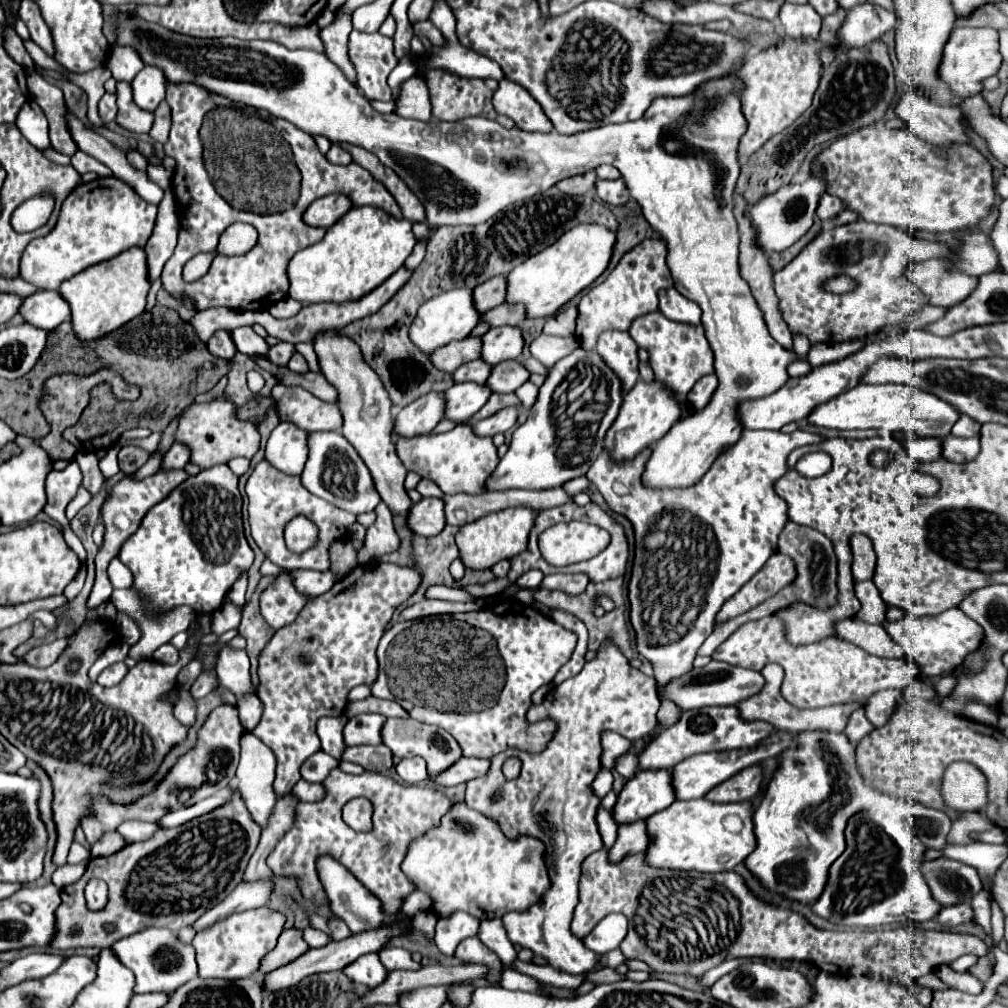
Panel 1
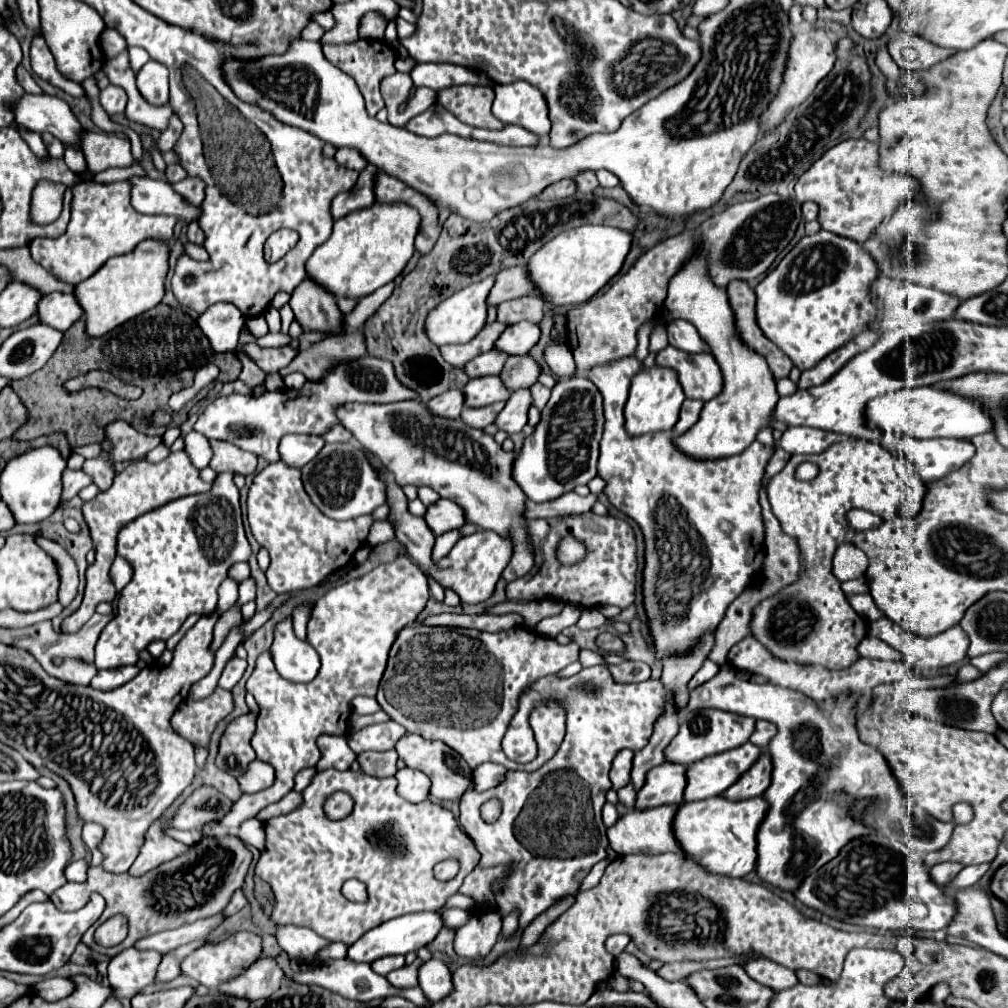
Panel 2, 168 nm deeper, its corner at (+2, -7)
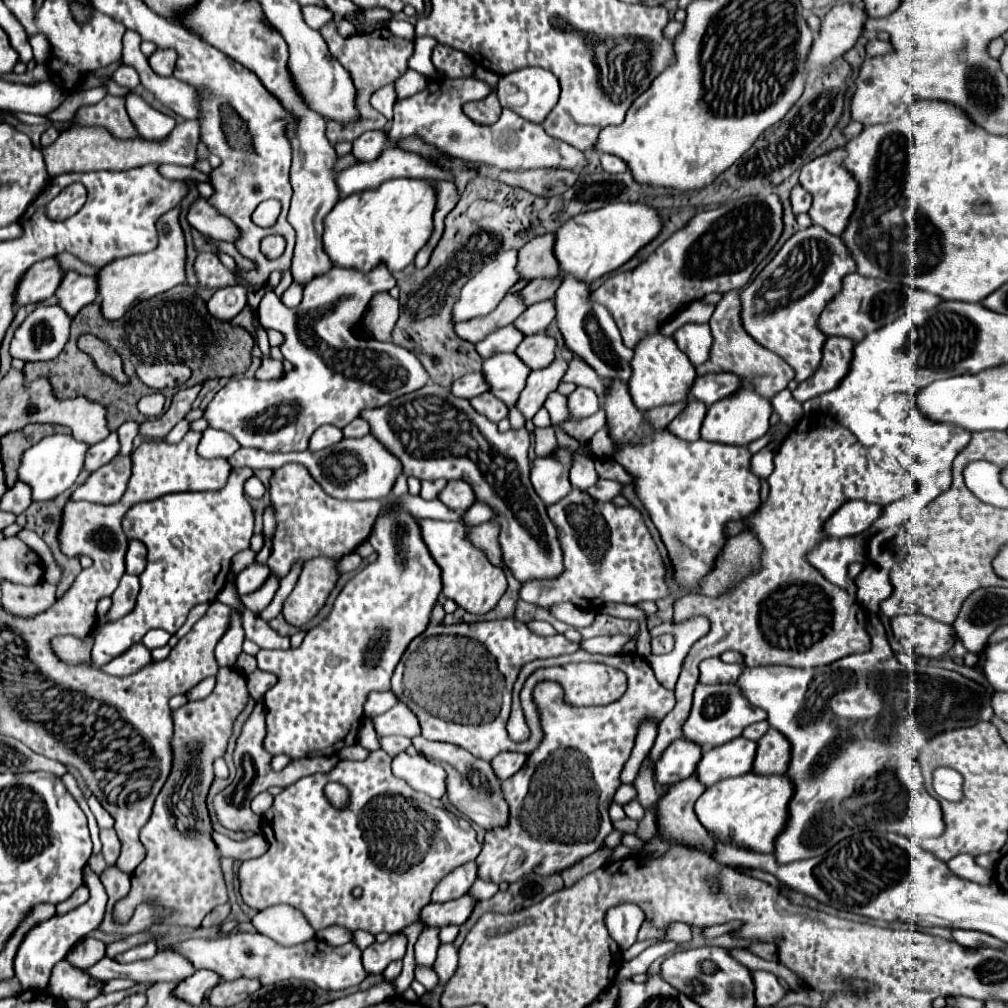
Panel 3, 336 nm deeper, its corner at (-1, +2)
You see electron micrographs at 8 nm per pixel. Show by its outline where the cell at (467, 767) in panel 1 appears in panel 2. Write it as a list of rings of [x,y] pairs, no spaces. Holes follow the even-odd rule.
[[[481,764],[477,768],[473,768],[473,784],[471,788],[477,792],[489,790],[491,786],[497,786],[503,780],[503,774],[507,770],[499,764]]]

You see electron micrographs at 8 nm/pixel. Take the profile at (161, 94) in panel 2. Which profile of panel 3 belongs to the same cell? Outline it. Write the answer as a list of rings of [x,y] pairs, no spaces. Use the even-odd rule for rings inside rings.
[[[156,49],[148,61],[150,61],[150,67],[152,67],[158,75],[168,77],[168,75],[172,75],[172,71],[174,71],[176,57],[178,57],[178,55],[176,55],[174,49]]]

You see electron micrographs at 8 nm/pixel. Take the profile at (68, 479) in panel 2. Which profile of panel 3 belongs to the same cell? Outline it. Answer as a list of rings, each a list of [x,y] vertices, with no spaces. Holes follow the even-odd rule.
[[[112,431],[106,439],[98,441],[96,445],[92,445],[92,447],[88,449],[84,469],[88,469],[88,471],[96,471],[96,469],[100,469],[102,465],[110,463],[110,461],[118,455],[118,451],[120,451],[118,433],[116,433],[116,431]]]

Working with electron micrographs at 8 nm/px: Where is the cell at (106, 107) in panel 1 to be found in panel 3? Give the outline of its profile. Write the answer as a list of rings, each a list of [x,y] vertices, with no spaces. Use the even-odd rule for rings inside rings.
[[[122,65],[122,67],[118,67],[118,69],[114,71],[114,81],[116,81],[118,85],[124,85],[124,87],[128,87],[128,89],[134,89],[134,87],[140,83],[140,77],[138,77],[138,73],[136,73],[134,67]]]

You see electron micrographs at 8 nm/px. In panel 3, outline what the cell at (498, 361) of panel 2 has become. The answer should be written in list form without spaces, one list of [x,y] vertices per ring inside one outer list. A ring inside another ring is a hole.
[[[506,325],[494,333],[490,333],[486,339],[482,339],[476,349],[482,355],[482,359],[492,357],[494,353],[506,353],[506,351],[516,351],[516,347],[522,343],[524,333],[516,329],[514,325]]]

